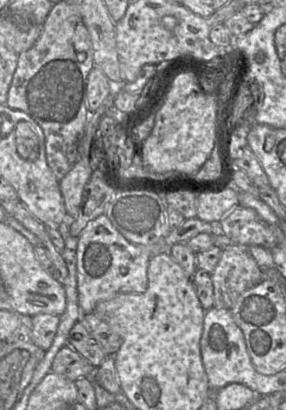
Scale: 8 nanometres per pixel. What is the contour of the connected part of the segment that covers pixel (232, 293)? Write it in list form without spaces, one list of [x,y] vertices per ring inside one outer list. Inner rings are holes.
[[[222,249],[222,255],[211,278],[214,306],[231,310],[238,298],[263,281],[262,269],[247,251]]]

